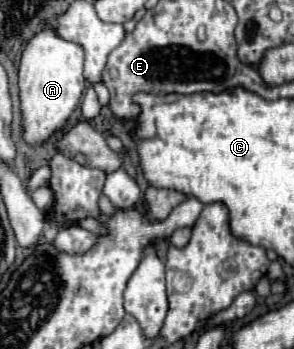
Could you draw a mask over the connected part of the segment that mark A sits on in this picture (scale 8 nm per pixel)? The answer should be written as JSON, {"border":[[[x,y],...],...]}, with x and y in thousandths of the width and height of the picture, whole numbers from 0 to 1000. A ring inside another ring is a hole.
{"border":[[[156,69],[136,92],[122,92],[68,172],[68,292],[75,292],[75,344],[82,344],[82,401],[95,413],[129,413],[156,401],[170,384],[204,372],[231,332],[265,304],[293,223],[279,212],[286,143],[259,120],[211,115],[190,92],[184,69]]]}

